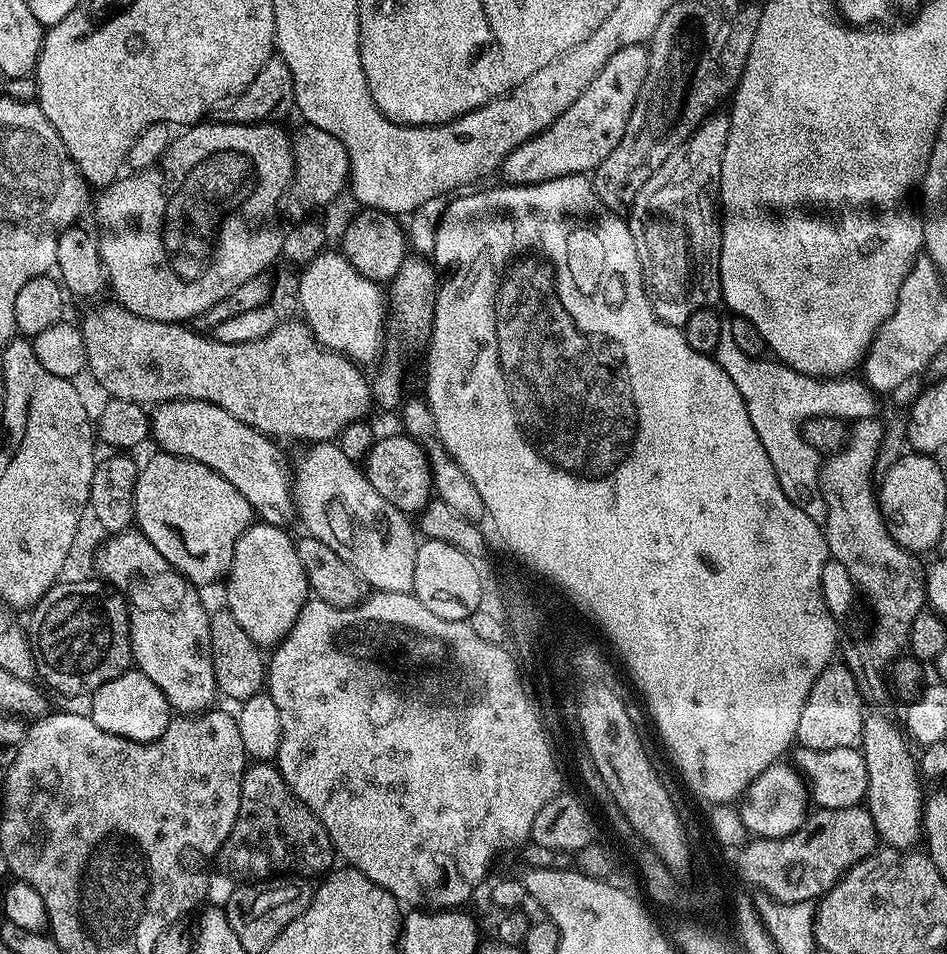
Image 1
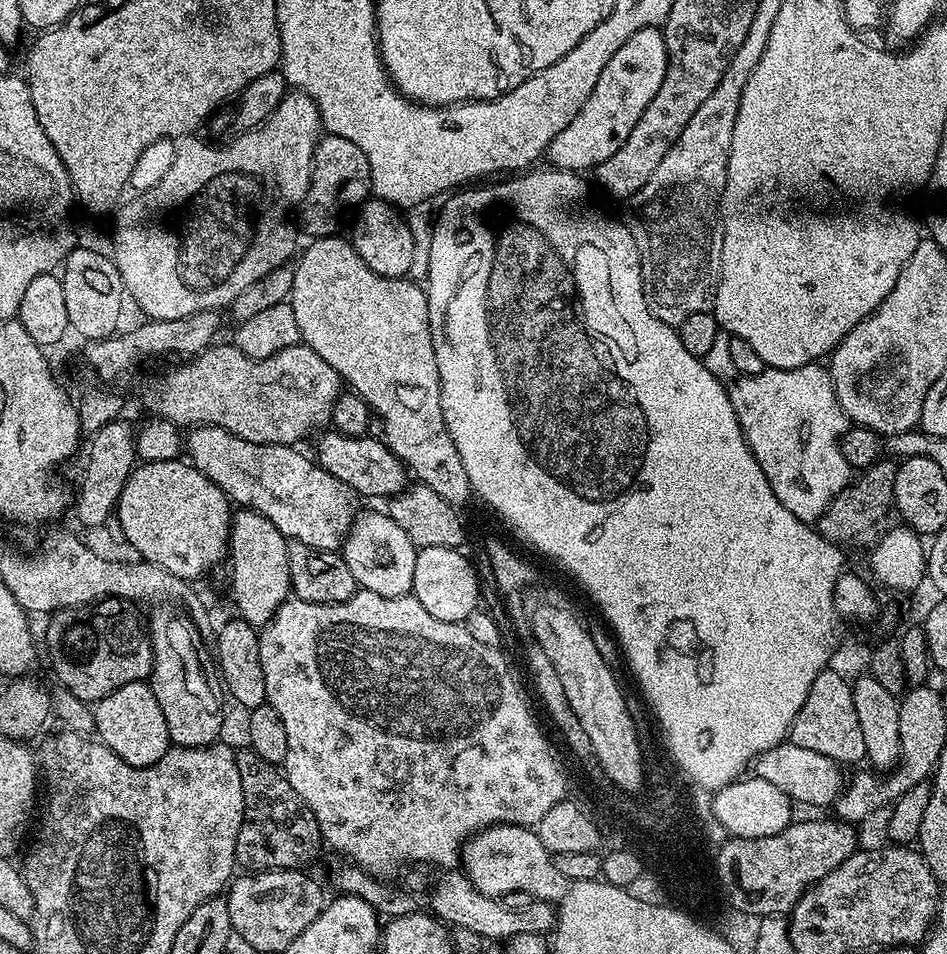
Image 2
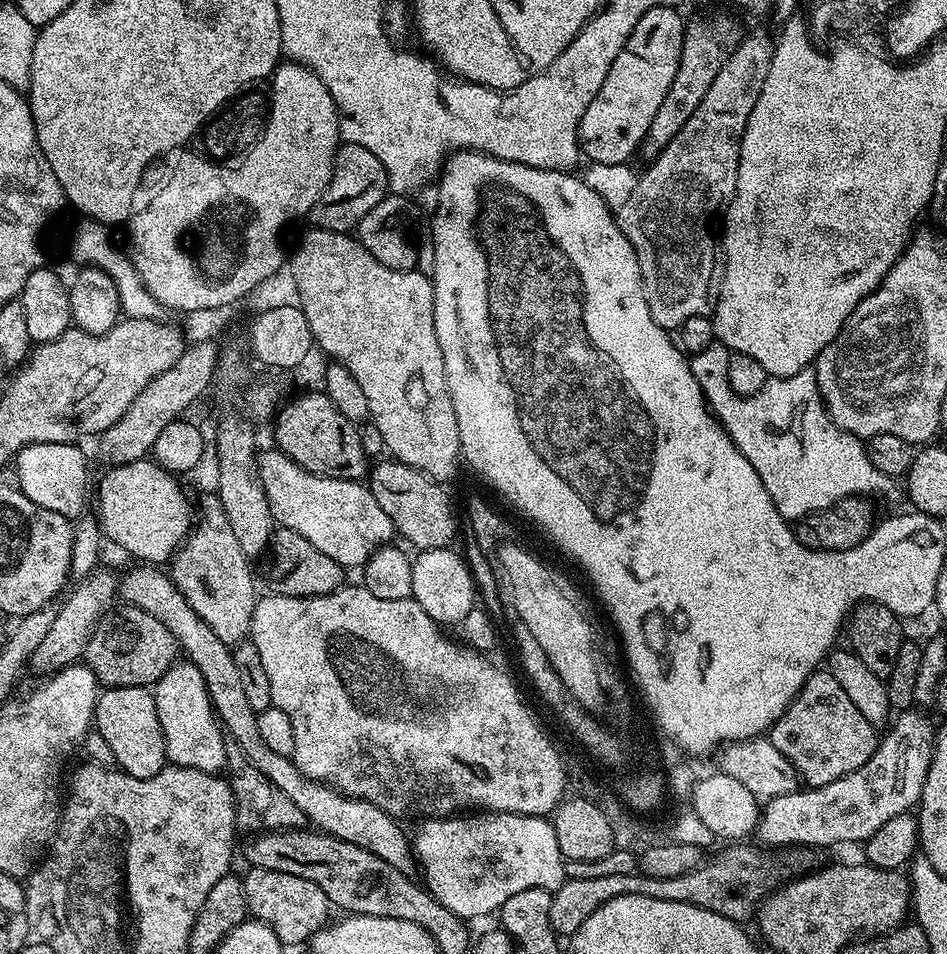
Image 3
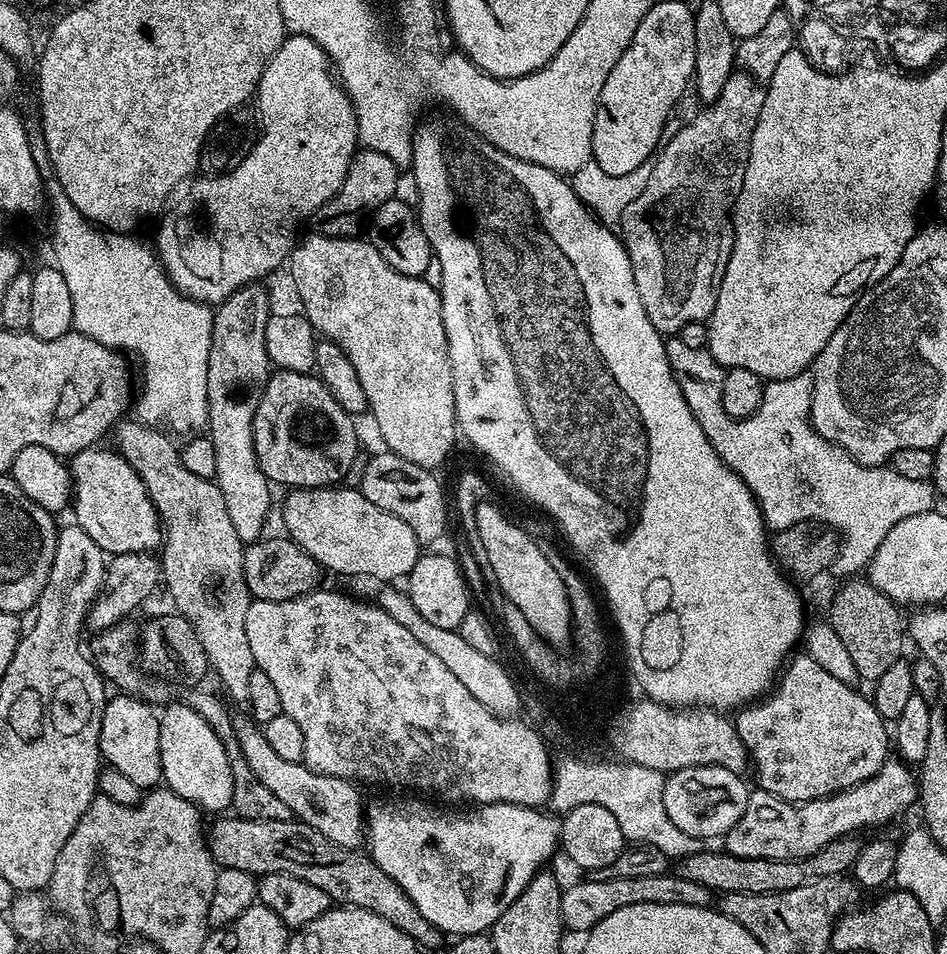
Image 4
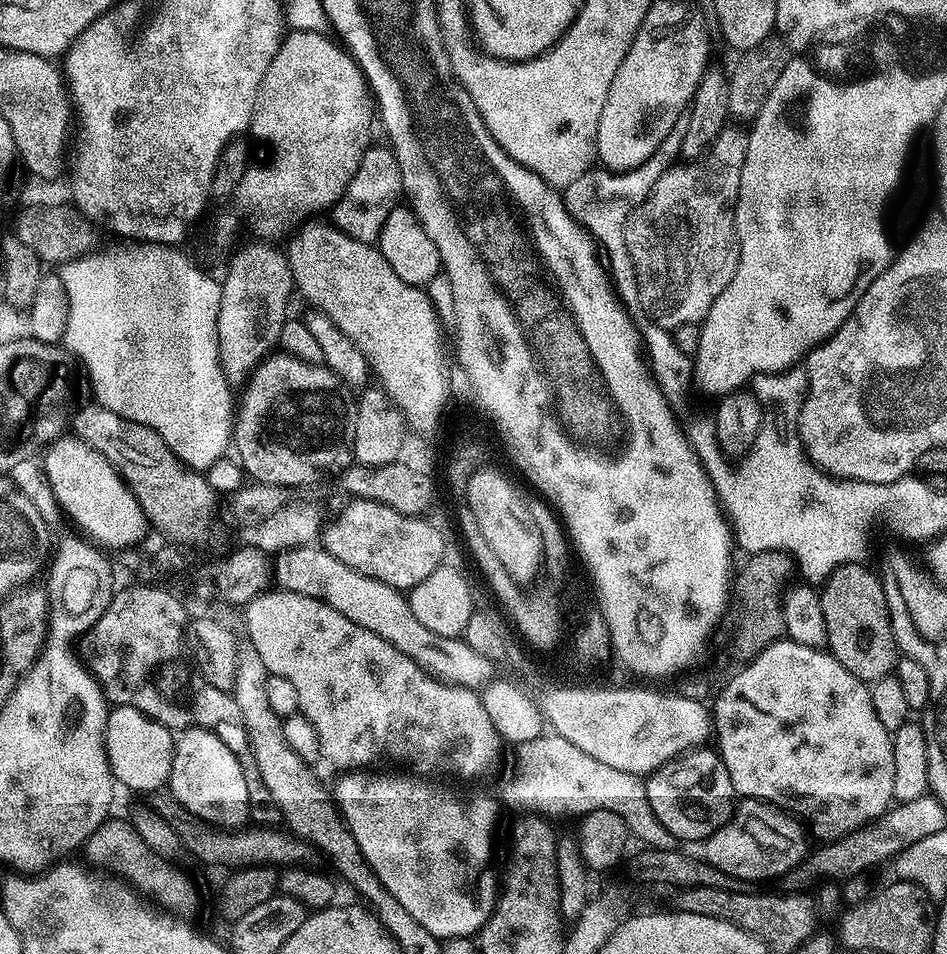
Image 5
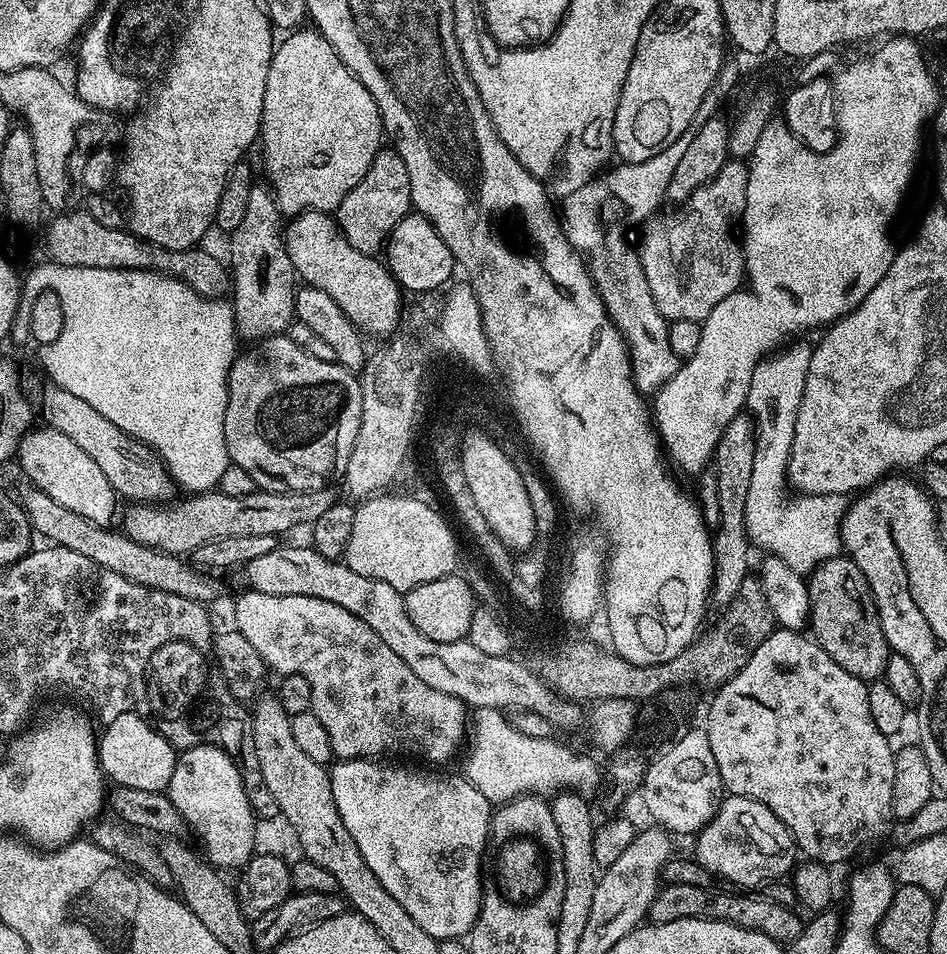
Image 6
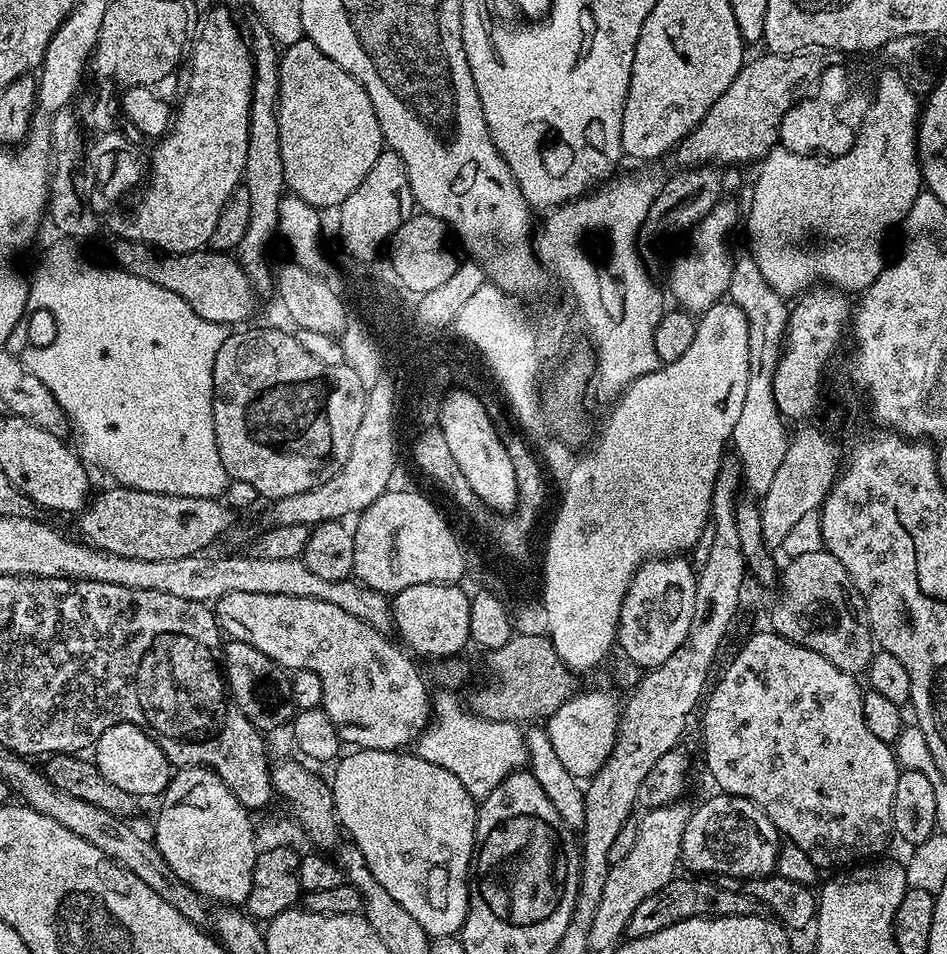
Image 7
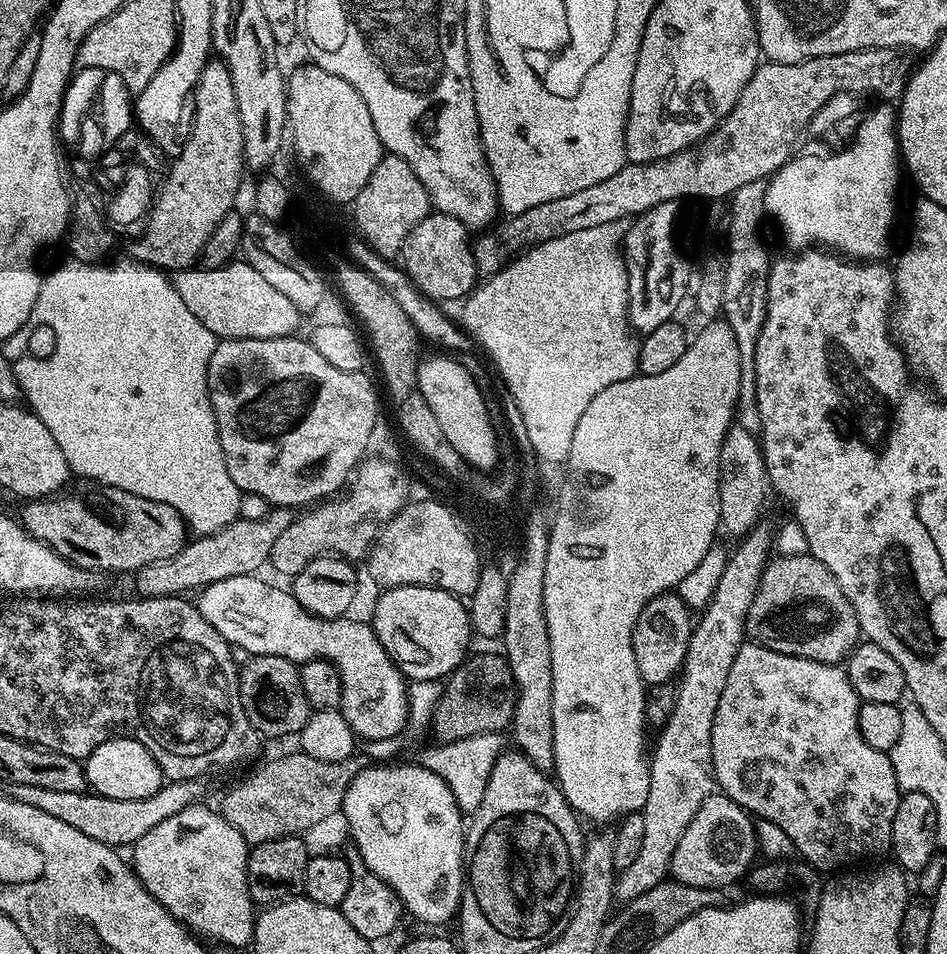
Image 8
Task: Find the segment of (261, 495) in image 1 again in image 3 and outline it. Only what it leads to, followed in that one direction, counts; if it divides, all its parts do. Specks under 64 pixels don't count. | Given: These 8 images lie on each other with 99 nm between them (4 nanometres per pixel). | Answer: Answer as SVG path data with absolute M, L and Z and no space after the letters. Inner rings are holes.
M271 451L259 453L258 475L266 502L270 502L272 519L279 527L302 534L310 546L322 550L346 570L367 564L376 551L391 541L388 539L394 536L392 523L378 506L371 487L359 480L319 476L298 466L285 452Z

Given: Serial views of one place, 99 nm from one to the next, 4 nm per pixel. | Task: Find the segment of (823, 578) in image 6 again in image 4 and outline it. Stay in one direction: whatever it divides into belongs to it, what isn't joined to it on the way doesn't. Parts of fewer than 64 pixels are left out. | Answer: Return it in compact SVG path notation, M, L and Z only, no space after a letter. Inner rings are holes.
M848 578L843 581L844 584L832 596L832 605L828 608L826 619L829 624L834 626L834 634L842 638L847 652L850 653L850 659L854 662L854 668L858 670L860 680L874 682L884 671L896 660L901 659L906 644L906 620L900 617L901 609L882 590L878 590L866 578Z

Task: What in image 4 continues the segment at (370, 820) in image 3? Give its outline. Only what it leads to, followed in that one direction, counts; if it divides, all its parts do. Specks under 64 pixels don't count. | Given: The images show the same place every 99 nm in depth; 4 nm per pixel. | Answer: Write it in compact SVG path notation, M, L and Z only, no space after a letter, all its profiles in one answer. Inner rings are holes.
M244 716L235 717L234 737L258 782L271 790L292 811L295 819L306 822L306 826L314 826L318 834L326 834L326 838L338 842L338 846L359 849L366 840L366 804L360 801L361 789L353 781L318 774L303 762L286 762L286 758L278 758L266 740L263 727Z

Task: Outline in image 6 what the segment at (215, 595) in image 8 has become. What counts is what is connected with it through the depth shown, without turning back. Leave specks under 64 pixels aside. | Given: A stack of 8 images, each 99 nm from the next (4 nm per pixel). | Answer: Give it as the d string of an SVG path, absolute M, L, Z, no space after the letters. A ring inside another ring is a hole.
M244 590L236 600L235 631L241 632L258 650L265 665L276 674L298 674L310 682L310 711L330 736L333 757L340 760L380 758L383 752L404 752L409 748L428 760L448 760L466 740L470 716L466 705L456 696L442 694L434 686L426 686L366 622L354 618L342 606L326 602L326 598L306 598L302 594L262 594Z

